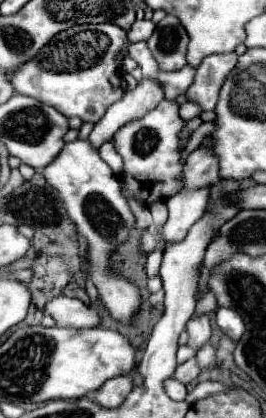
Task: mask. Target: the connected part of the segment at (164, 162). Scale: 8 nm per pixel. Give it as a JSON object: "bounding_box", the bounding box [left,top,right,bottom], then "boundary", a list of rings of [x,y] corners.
{"bounding_box":[115,101,185,205],"boundary":[[[161,101],[145,119],[129,123],[115,135],[115,151],[123,157],[125,169],[121,181],[129,191],[145,205],[165,201],[177,191],[177,175],[181,175],[183,159],[179,153],[179,131],[185,121],[179,117],[179,105],[175,101]]]}

